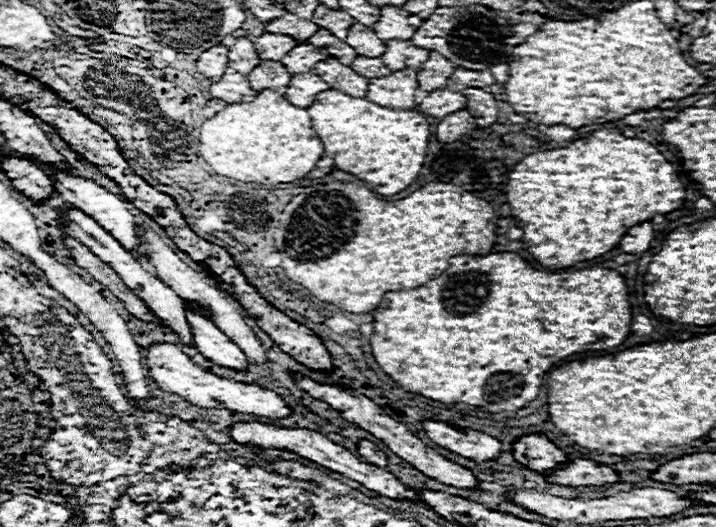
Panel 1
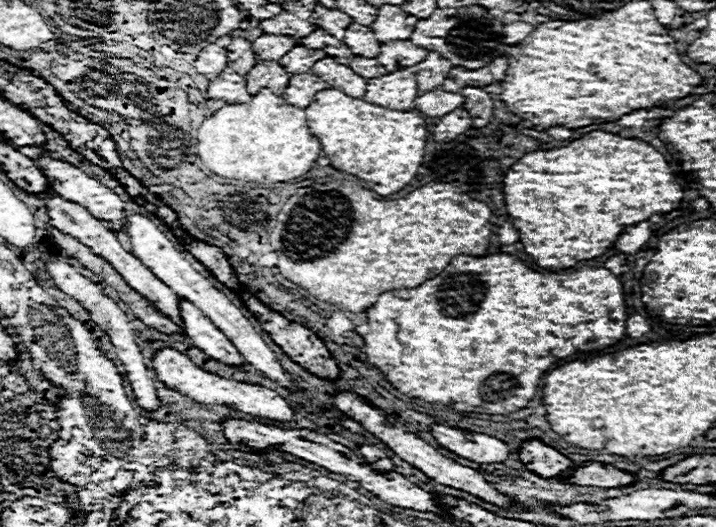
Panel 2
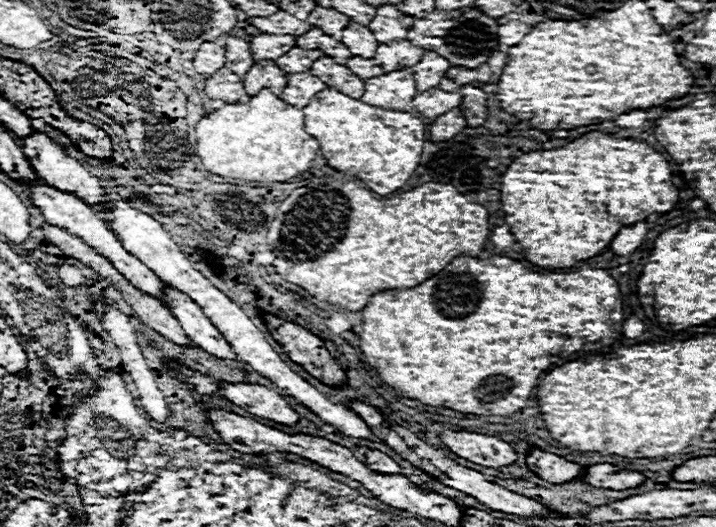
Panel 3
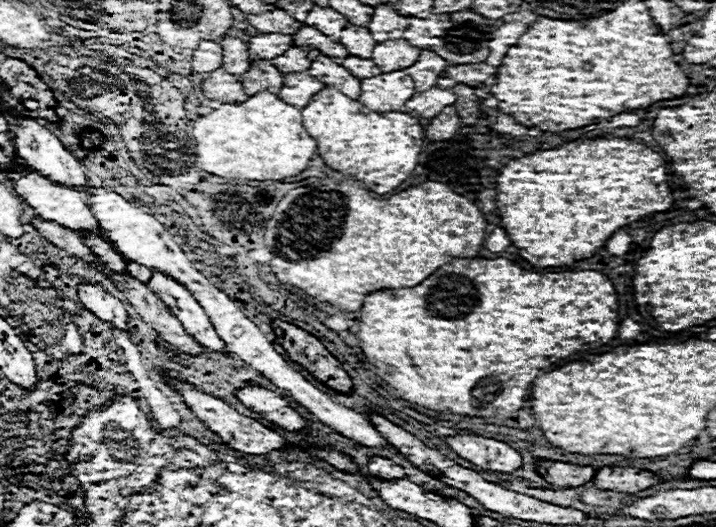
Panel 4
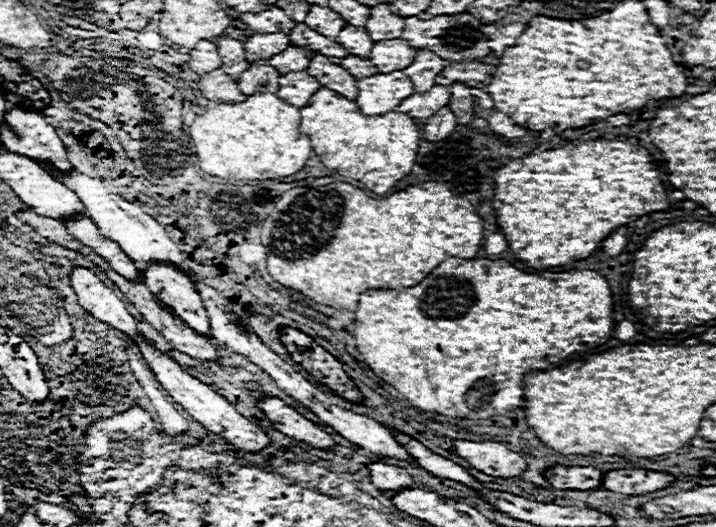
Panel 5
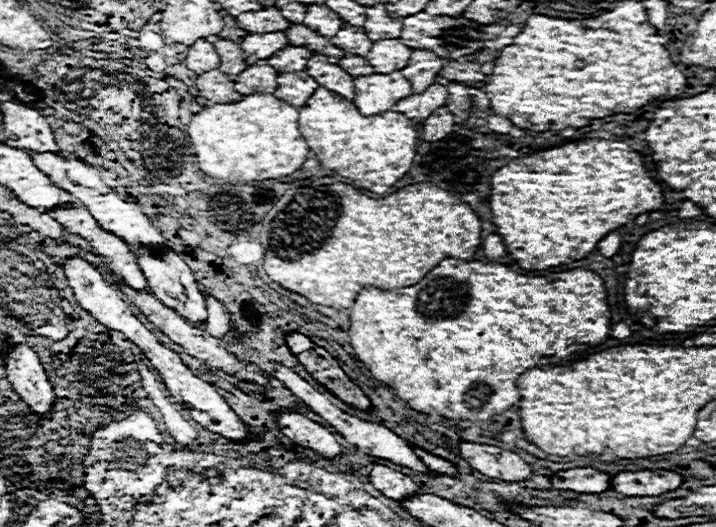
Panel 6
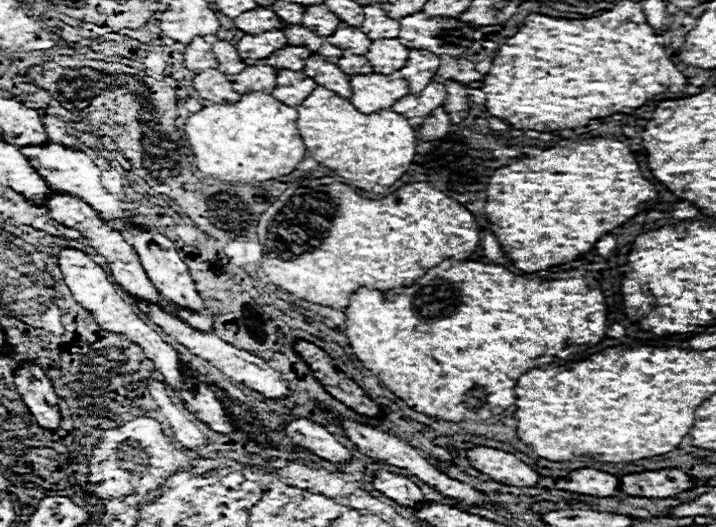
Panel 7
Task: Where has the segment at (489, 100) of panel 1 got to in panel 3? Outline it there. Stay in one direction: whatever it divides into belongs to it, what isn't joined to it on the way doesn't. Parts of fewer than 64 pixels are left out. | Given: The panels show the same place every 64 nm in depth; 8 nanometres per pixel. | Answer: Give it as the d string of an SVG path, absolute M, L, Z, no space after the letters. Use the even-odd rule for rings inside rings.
M468 84L460 86L458 94L462 96L462 104L458 108L462 110L468 126L480 126L488 116L486 94L480 88L474 88L474 86L468 86Z

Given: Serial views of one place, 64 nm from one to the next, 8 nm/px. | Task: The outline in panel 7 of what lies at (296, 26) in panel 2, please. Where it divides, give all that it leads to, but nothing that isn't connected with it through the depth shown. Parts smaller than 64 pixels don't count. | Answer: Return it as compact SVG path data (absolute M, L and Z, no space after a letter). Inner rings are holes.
M258 6L254 10L242 12L238 18L234 18L234 26L246 34L254 34L254 32L268 32L270 28L284 28L286 24L282 20L278 20L276 12Z

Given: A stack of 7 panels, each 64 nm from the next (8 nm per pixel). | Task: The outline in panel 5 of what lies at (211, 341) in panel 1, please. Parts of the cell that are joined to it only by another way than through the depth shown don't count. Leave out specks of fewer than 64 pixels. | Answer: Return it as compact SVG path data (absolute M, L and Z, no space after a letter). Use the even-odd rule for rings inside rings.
M148 262L144 268L144 284L158 296L158 300L162 300L162 304L174 308L174 314L182 316L190 328L210 336L206 308L194 280L186 272L164 262Z

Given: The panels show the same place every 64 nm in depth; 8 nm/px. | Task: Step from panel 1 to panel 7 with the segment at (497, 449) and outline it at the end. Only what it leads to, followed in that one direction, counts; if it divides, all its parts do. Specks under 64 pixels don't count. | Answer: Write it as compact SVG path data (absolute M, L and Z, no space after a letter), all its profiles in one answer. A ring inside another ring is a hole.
M476 446L468 450L468 460L472 468L478 468L478 472L490 476L494 482L506 484L506 486L536 486L540 482L540 474L520 462L514 454Z

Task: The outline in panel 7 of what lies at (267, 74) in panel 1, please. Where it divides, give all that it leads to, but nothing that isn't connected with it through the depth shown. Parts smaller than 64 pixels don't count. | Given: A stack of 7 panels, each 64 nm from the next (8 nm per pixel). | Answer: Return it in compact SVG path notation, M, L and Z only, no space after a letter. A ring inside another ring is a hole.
M254 64L246 66L240 74L232 78L232 88L238 94L246 92L272 92L276 86L276 68L266 64Z

